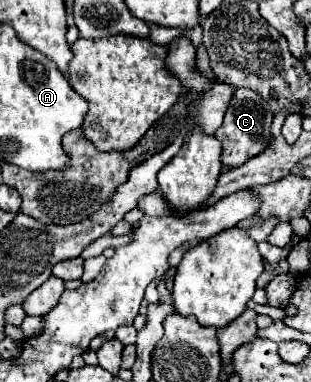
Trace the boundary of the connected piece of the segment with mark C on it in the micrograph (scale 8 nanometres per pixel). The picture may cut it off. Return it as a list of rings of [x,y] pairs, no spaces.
[[[233,87],[233,97],[225,111],[223,125],[215,131],[215,137],[223,143],[223,155],[221,155],[223,165],[239,167],[241,163],[245,163],[245,159],[259,155],[269,143],[271,121],[273,121],[273,113],[269,111],[265,99],[261,99],[255,91],[247,87]]]

